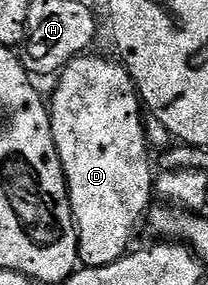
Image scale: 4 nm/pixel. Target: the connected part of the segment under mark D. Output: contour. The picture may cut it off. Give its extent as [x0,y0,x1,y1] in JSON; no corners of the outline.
[49,56,153,267]

